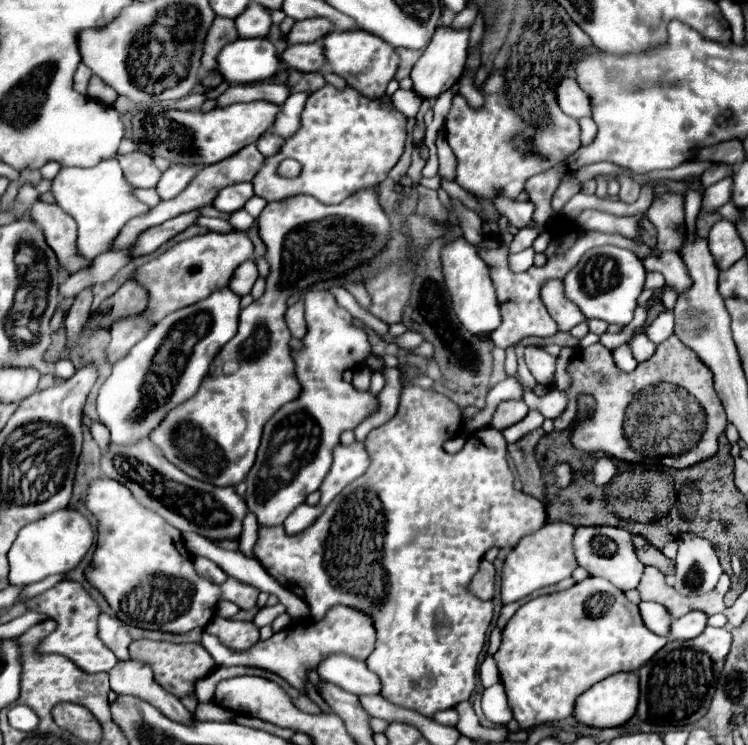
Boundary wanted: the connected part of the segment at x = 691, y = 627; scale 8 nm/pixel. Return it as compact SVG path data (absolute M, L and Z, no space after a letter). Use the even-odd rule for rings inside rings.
M698 610L688 612L686 616L676 618L672 622L670 638L672 640L688 640L688 638L694 638L694 636L698 636L706 628L706 620L708 620L708 616L704 612L698 612Z

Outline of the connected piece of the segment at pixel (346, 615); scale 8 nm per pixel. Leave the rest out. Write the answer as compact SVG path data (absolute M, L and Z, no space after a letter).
M344 606L330 608L324 620L320 622L312 622L312 620L292 622L290 628L272 634L268 640L260 640L252 648L240 652L226 648L216 636L208 632L202 634L202 646L206 644L204 648L214 658L216 666L254 666L254 668L270 670L282 676L284 680L288 680L300 692L304 692L306 672L310 668L316 668L316 664L324 656L328 656L328 652L346 652L350 656L356 656L358 660L366 660L374 648L374 642L376 642L376 630L372 620L368 620L368 616L356 612L354 608L344 608Z

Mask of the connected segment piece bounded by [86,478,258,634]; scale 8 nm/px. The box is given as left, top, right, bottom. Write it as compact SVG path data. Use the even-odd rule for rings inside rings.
M94 480L88 486L86 508L98 518L98 546L92 564L86 570L86 578L106 596L108 604L116 610L122 622L148 630L186 634L194 628L206 626L212 620L214 608L222 598L238 604L244 610L252 610L256 606L258 590L254 586L238 582L230 576L224 584L218 586L198 576L192 556L184 548L180 532L166 520L162 520L162 516L158 516L156 512L148 512L148 508L138 504L128 488L124 488L116 480ZM152 576L156 576L152 584L142 584ZM122 600L124 612L120 612Z

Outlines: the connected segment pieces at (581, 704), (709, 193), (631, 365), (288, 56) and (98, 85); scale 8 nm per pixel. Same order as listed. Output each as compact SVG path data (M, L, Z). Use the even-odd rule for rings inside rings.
M620 672L620 674L608 676L606 680L594 684L590 690L586 690L576 700L576 712L574 712L574 716L582 724L586 724L586 726L596 726L596 728L622 726L622 724L626 724L636 714L638 698L640 698L638 674L634 674L634 672Z
M732 176L722 178L720 182L706 188L706 194L702 200L702 214L714 212L718 206L726 204L730 200L730 196L732 196Z
M622 344L620 348L616 348L614 352L614 362L624 370L624 372L630 372L630 370L634 370L636 368L636 360L634 360L634 356L632 356L632 350L630 350L630 346L628 344Z
M320 42L312 44L294 44L282 56L282 62L300 70L300 72L322 72L326 70L324 46Z
M92 76L90 84L88 84L88 98L100 102L100 104L106 104L106 106L112 106L114 100L116 100L116 92L112 88L108 88L108 84L104 84L98 76Z

